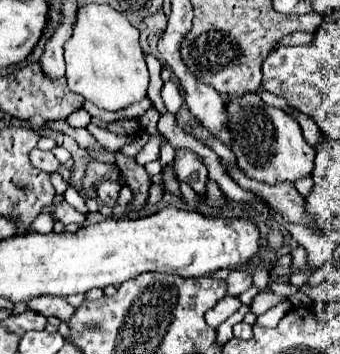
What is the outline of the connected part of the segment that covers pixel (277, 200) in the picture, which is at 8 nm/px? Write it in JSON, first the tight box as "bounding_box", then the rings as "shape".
{"bounding_box":[226,167,312,227],"shape":[[[226,167],[228,175],[242,187],[248,189],[252,193],[256,193],[258,197],[262,197],[264,201],[268,201],[278,213],[284,215],[286,221],[294,221],[300,223],[304,227],[310,225],[312,217],[304,211],[304,197],[294,189],[292,183],[280,183],[280,185],[266,185],[260,181],[252,181],[244,175],[244,171],[240,167]]]}

